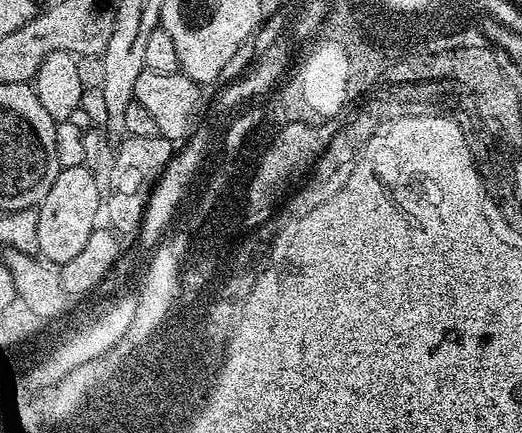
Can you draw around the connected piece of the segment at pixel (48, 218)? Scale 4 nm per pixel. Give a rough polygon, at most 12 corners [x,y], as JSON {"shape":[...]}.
{"shape":[[66,165],[40,206],[36,253],[79,256],[98,229],[103,186]]}

